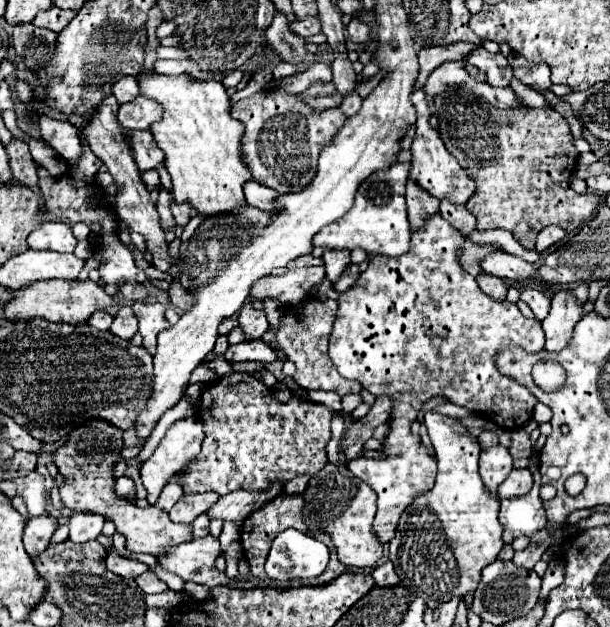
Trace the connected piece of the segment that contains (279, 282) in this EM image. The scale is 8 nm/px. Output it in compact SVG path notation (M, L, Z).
M325 265L319 267L301 267L287 271L279 277L263 277L251 287L251 297L265 299L273 297L281 301L283 305L293 305L309 295L313 285L321 283L325 279Z

